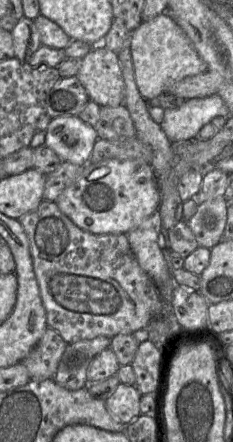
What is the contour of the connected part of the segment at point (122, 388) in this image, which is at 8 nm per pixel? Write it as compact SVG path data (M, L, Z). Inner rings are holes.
M119 383L113 394L105 400L111 415L123 425L128 425L140 413L141 394L135 385Z

